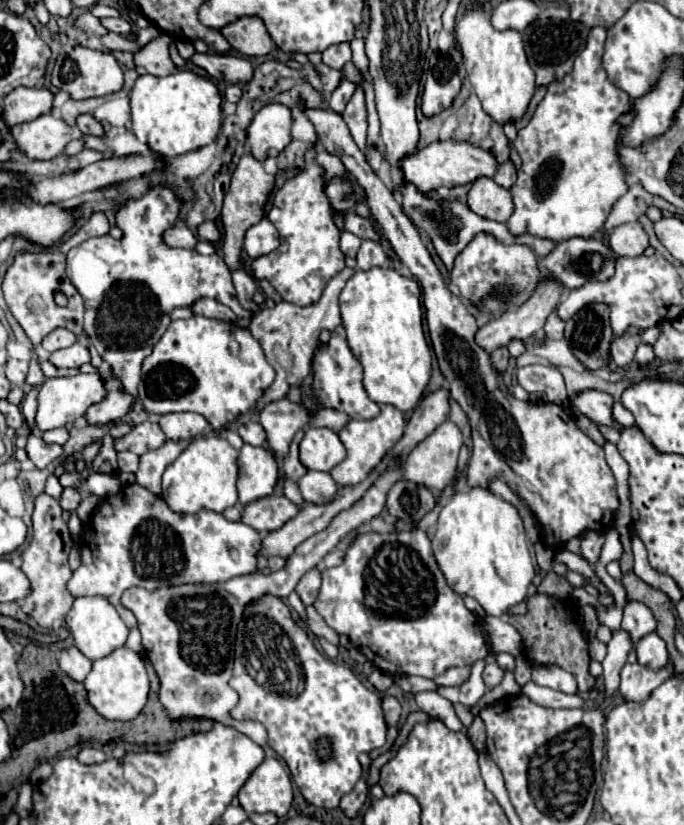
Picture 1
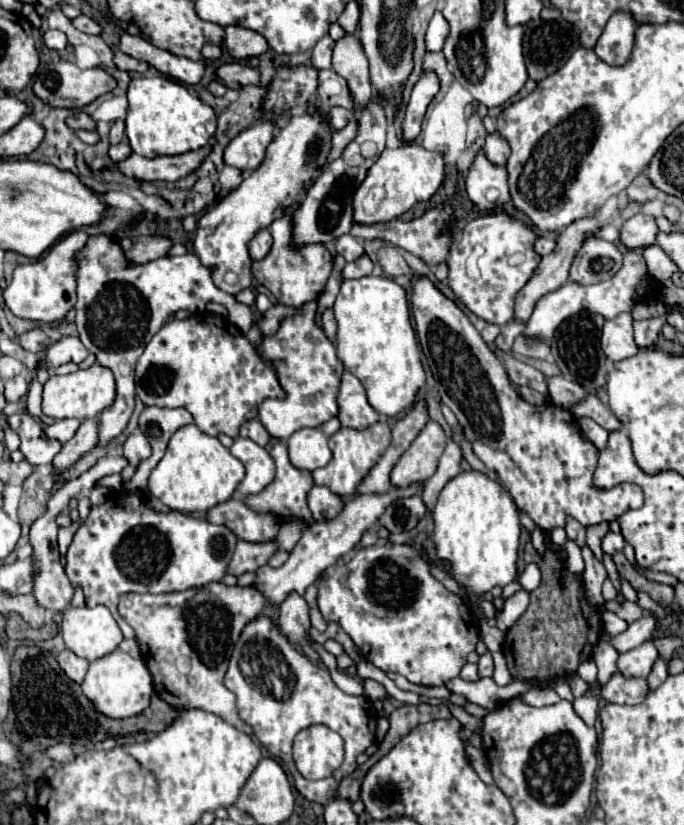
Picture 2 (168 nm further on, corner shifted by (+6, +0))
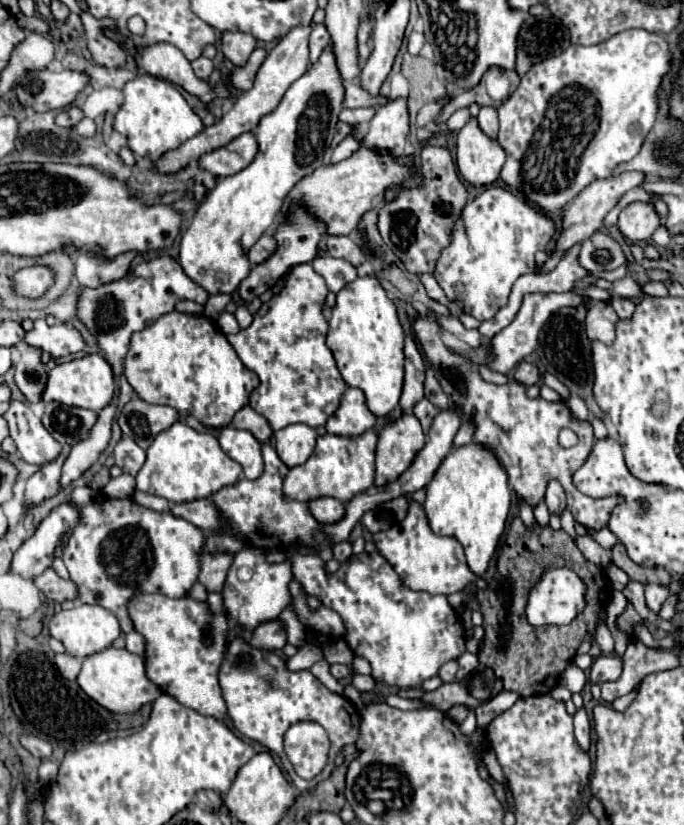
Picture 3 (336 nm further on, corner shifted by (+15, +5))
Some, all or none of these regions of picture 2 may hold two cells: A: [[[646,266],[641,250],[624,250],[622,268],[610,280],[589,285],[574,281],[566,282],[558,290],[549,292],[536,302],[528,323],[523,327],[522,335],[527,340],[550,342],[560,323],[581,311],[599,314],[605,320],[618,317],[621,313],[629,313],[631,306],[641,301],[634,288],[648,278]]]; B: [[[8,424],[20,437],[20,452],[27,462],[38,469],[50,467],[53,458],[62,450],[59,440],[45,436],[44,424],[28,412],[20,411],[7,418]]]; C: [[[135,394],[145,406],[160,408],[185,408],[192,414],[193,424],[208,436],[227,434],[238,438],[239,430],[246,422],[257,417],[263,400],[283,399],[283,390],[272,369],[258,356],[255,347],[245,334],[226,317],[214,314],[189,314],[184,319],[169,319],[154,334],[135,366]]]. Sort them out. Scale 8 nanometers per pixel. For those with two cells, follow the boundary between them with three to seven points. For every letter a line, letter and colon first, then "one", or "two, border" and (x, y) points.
A: one
B: one
C: one

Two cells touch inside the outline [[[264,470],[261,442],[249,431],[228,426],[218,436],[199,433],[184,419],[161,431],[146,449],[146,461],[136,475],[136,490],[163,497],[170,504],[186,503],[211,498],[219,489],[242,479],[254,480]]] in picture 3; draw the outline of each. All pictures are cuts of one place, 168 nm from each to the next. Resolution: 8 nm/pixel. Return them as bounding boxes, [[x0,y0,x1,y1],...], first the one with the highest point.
[[136,419,241,504],[218,426,264,480]]

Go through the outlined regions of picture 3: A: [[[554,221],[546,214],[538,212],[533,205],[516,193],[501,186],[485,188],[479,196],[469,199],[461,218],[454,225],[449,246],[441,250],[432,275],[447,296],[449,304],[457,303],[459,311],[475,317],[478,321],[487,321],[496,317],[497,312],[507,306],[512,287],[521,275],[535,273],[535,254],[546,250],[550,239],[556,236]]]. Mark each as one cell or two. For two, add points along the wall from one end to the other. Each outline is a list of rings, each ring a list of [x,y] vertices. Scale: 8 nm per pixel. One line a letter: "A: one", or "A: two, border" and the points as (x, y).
A: one

